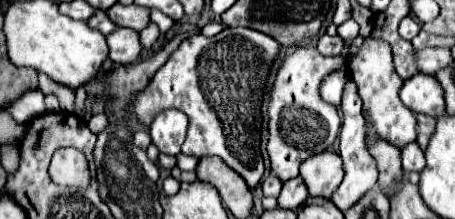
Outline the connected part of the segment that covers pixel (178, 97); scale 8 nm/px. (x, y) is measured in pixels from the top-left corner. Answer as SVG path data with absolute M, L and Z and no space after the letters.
M225 28L213 38L205 38L203 34L197 34L193 38L187 38L181 42L179 50L173 52L169 62L155 74L153 82L143 90L135 94L133 110L139 120L139 124L149 126L153 118L161 110L181 110L189 118L189 130L187 130L187 152L189 156L219 156L223 158L239 176L245 178L249 188L255 188L261 182L261 176L265 172L263 158L259 152L261 142L261 102L263 102L263 88L267 82L269 68L273 64L273 58L279 52L279 44L257 30L251 28Z

